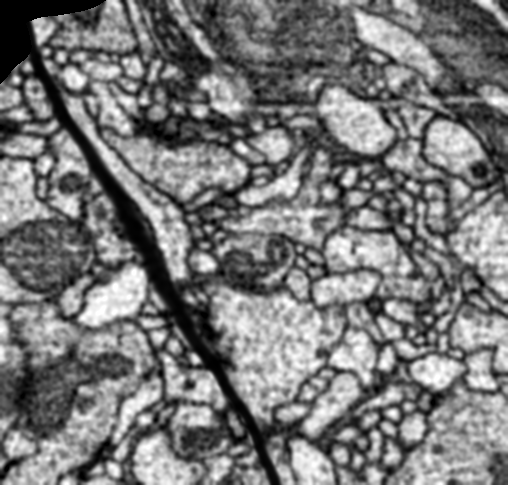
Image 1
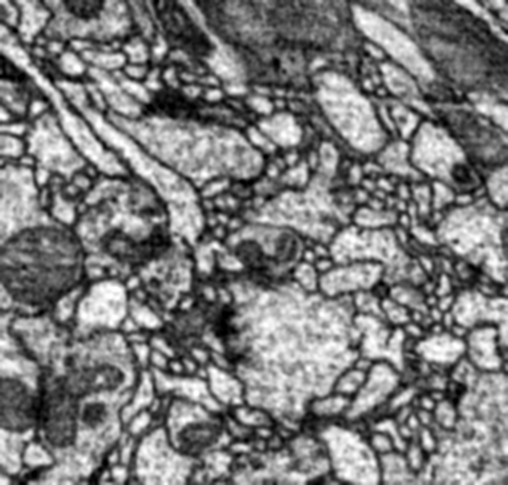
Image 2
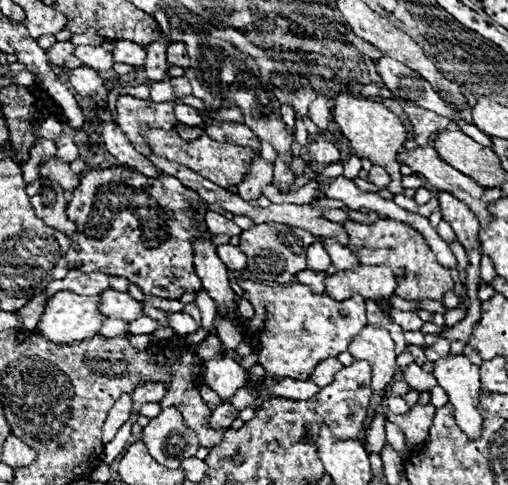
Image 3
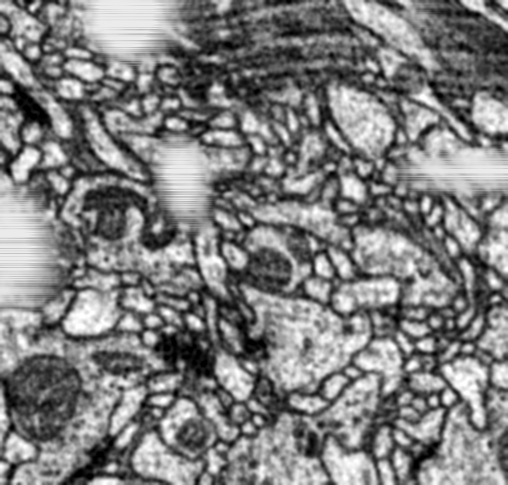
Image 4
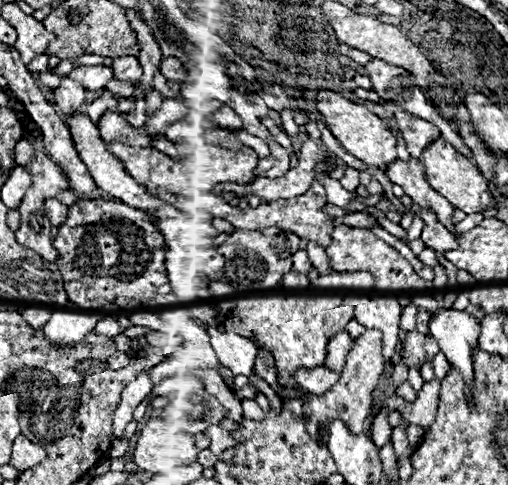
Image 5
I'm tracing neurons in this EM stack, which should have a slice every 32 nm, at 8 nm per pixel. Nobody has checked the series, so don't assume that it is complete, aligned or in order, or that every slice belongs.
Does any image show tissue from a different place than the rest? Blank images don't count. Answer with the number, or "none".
none

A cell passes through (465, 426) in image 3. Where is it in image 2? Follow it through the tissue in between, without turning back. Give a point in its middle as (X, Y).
(443, 350)

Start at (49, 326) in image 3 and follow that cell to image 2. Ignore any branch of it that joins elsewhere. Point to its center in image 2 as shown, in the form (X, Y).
(104, 308)

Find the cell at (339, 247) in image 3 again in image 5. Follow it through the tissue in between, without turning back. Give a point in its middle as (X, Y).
(319, 258)

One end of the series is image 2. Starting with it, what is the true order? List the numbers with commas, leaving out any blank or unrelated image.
2, 1, 5, 4, 3

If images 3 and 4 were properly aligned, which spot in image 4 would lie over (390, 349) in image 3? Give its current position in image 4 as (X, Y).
(397, 358)

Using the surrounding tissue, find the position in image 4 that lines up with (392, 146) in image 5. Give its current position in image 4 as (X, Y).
(391, 132)

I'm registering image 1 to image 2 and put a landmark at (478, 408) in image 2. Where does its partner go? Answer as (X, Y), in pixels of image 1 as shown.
(452, 421)

